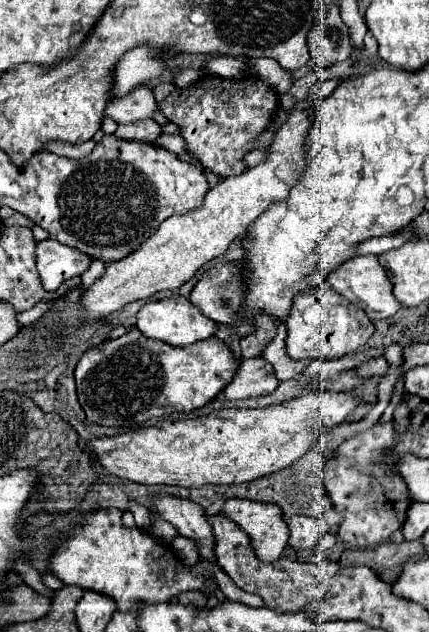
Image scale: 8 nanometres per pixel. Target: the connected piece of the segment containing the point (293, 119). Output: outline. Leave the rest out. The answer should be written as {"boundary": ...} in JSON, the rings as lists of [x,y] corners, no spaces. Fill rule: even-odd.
{"boundary":[[[288,109],[288,119],[274,131],[272,143],[264,149],[266,159],[240,175],[222,179],[204,197],[198,209],[190,209],[184,215],[172,215],[162,221],[158,231],[142,243],[134,253],[122,261],[106,265],[104,275],[84,293],[82,303],[88,307],[86,319],[100,319],[126,303],[150,297],[164,289],[178,289],[190,281],[200,267],[208,261],[224,255],[230,243],[248,233],[248,227],[270,207],[272,201],[284,201],[292,185],[302,177],[306,167],[306,149],[312,121],[304,109]]]}

